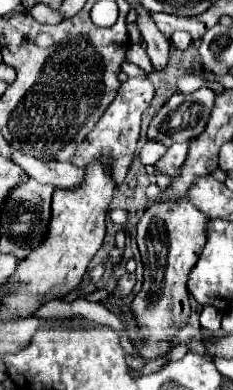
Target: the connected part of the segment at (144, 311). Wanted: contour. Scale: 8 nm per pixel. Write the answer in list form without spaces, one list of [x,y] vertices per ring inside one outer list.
[[[189,198],[151,204],[137,224],[137,246],[145,266],[145,282],[131,308],[139,318],[139,338],[143,340],[135,346],[147,360],[157,358],[171,348],[169,342],[177,334],[175,328],[189,316],[189,292],[185,278],[205,246],[207,224],[209,216],[203,214]]]

